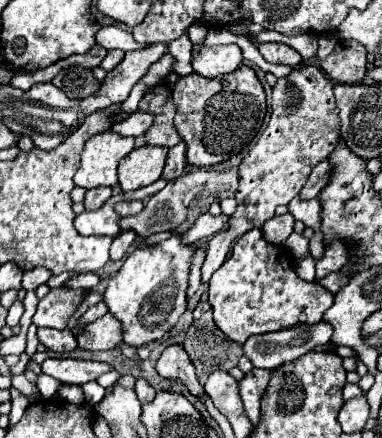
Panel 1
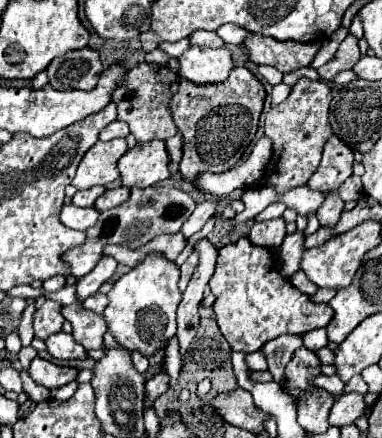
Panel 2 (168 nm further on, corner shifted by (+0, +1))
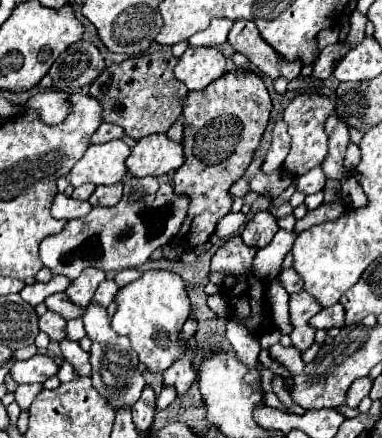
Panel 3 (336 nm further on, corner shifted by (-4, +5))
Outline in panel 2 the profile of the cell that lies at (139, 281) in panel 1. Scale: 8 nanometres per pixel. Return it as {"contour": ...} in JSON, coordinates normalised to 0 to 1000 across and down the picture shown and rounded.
{"contour":[[[398,580],[398,589],[382,589],[366,607],[304,639],[298,658],[283,667],[288,689],[267,721],[314,790],[340,804],[361,799],[377,813],[398,813],[435,795],[440,776],[461,763],[461,703],[476,680],[466,635],[471,616],[455,598],[429,598],[419,580]]]}

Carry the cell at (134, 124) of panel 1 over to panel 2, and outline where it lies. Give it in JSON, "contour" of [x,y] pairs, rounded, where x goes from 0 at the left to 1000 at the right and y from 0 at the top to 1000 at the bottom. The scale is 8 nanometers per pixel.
{"contour":[[[298,274],[288,279],[267,301],[262,301],[262,320],[267,324],[283,324],[283,320],[298,320],[298,315],[330,315],[335,311],[335,283],[330,279],[314,279],[314,274]]]}

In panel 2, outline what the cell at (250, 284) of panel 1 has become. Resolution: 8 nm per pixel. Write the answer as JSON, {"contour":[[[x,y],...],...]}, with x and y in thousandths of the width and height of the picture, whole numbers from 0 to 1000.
{"contour":[[[628,543],[571,571],[565,616],[545,653],[565,676],[560,712],[576,758],[607,799],[644,808],[681,799],[702,776],[738,763],[801,763],[827,749],[853,749],[874,721],[859,694],[822,694],[812,676],[775,667],[775,658],[728,626],[712,575],[665,562],[649,543]]]}

